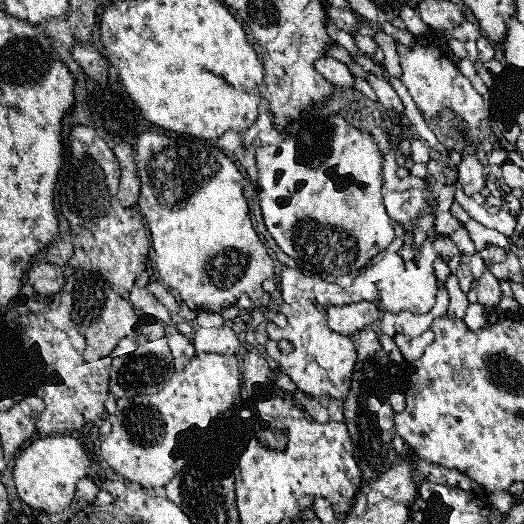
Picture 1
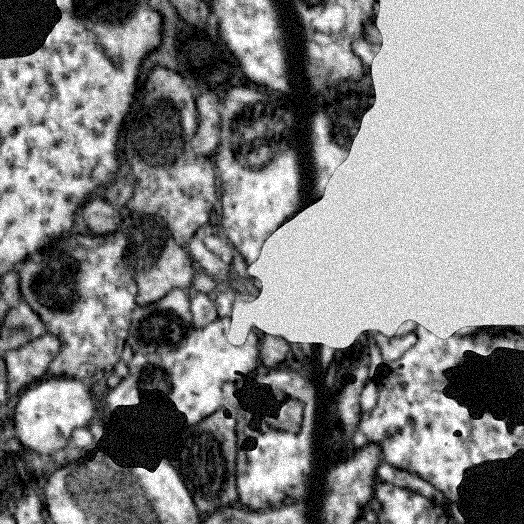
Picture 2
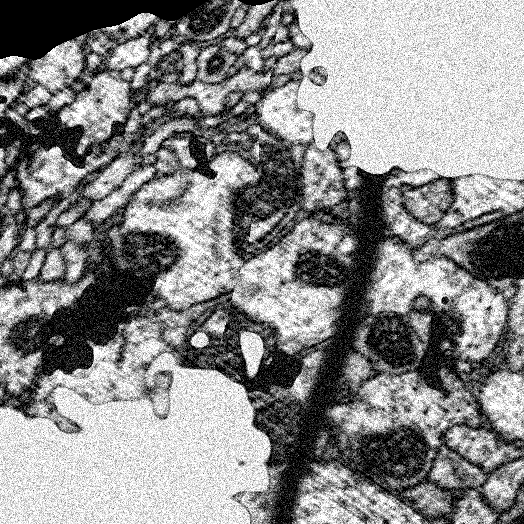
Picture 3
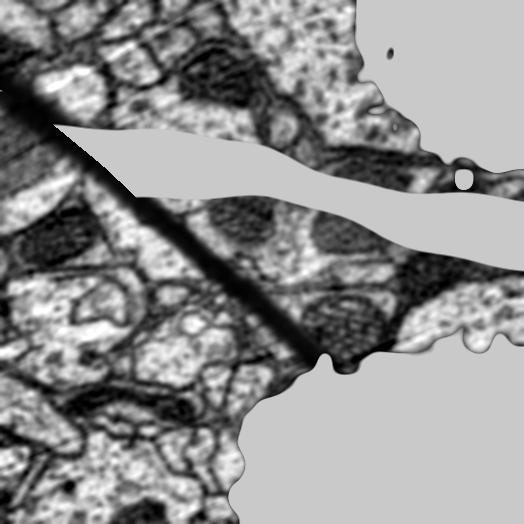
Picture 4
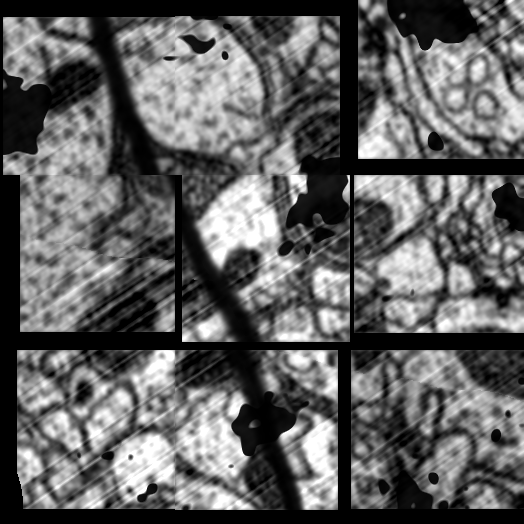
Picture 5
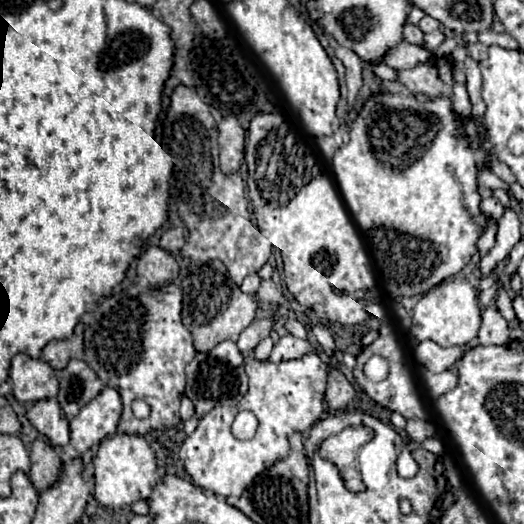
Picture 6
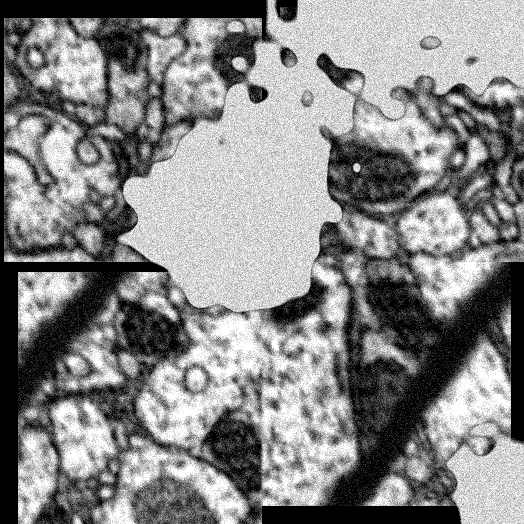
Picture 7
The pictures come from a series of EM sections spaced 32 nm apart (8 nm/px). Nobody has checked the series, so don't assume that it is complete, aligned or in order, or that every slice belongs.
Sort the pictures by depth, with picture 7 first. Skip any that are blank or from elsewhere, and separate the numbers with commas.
7, 6, 5, 4, 3, 2, 1

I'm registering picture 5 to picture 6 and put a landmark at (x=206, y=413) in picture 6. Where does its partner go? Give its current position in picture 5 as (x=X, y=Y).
(x=199, y=399)

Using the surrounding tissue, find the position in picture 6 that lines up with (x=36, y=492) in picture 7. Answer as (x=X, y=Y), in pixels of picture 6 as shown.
(x=64, y=513)

